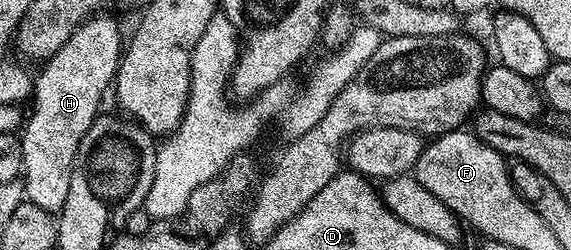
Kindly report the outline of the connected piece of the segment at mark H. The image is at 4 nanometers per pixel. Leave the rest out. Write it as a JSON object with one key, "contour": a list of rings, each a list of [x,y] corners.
{"contour":[[[86,18],[63,46],[44,60],[42,67],[45,68],[39,73],[36,72],[31,94],[33,108],[24,116],[19,138],[23,149],[23,169],[21,170],[23,195],[28,202],[39,205],[39,209],[57,213],[60,212],[63,201],[67,201],[67,189],[71,189],[71,173],[77,150],[87,129],[102,110],[101,98],[104,97],[105,90],[108,87],[110,90],[114,82],[122,50],[123,35],[121,39],[121,31],[117,28],[115,20]]]}

